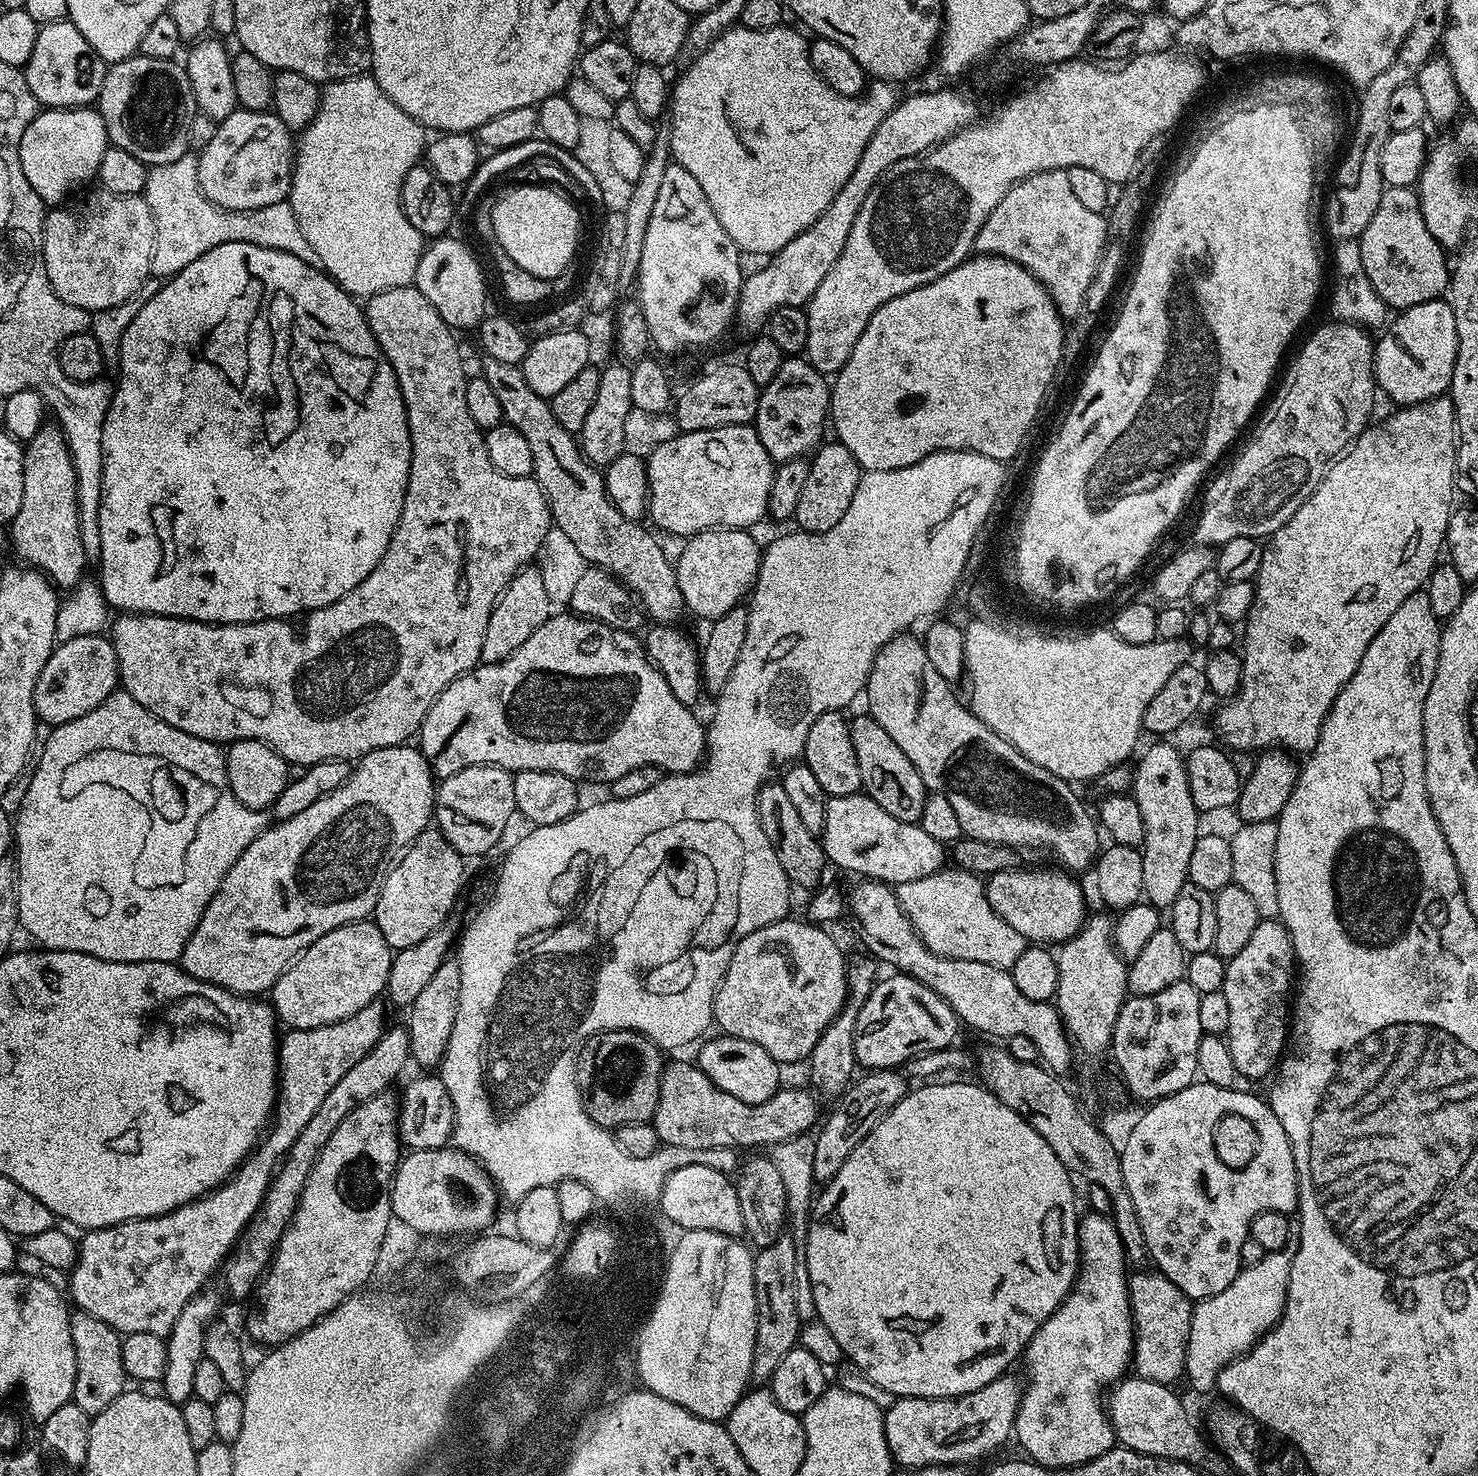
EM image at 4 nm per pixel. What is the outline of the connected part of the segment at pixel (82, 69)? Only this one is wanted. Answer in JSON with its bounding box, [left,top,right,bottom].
[22,19,106,109]

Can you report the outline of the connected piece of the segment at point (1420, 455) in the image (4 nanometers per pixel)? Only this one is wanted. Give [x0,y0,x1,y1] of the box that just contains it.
[1216,395,1456,754]

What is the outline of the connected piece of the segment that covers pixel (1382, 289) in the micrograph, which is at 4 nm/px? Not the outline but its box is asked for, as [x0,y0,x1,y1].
[1358,187,1450,310]

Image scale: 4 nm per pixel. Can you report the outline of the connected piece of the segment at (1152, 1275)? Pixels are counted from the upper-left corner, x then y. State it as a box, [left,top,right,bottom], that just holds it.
[1128,1270,1194,1386]

